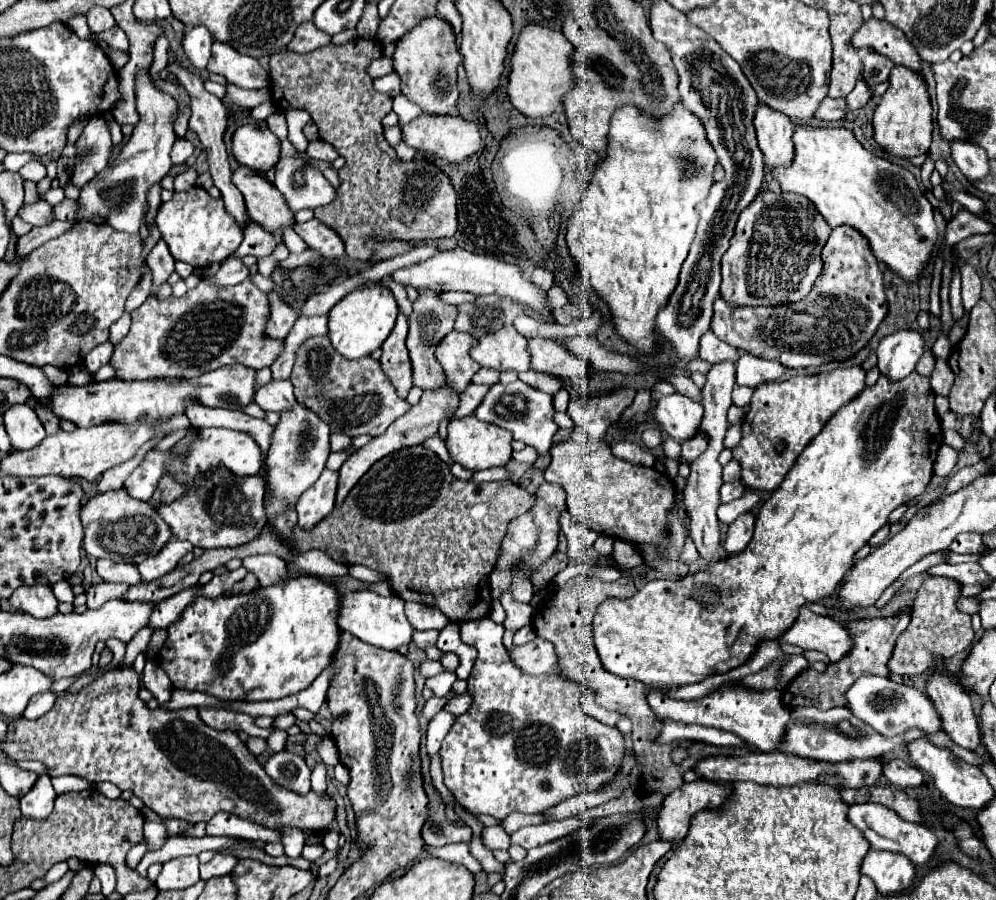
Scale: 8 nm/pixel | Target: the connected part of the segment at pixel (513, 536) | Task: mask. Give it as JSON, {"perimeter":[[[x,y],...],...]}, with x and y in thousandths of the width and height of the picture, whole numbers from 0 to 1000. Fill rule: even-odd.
{"perimeter":[[[549,534],[545,539],[541,539],[541,543],[537,548],[535,563],[511,581],[509,594],[505,597],[505,603],[503,603],[505,608],[501,612],[497,632],[499,634],[513,634],[519,628],[525,628],[525,634],[529,634],[529,639],[539,634],[559,610],[561,592],[563,592],[561,574],[565,572],[565,568],[569,568],[565,541],[559,537],[549,537]]]}

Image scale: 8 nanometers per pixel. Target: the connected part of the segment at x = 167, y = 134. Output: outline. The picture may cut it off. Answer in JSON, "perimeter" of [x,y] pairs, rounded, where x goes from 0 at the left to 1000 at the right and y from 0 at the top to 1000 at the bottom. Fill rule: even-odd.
{"perimeter":[[[144,81],[138,88],[138,123],[142,128],[142,134],[136,139],[134,150],[130,157],[121,163],[121,168],[115,172],[109,183],[97,192],[87,208],[81,210],[77,221],[77,237],[73,246],[53,246],[43,252],[33,252],[27,261],[19,263],[17,270],[17,283],[29,283],[39,272],[47,270],[49,266],[55,266],[63,259],[69,259],[77,248],[91,248],[95,241],[101,241],[105,250],[109,250],[115,257],[126,259],[140,259],[148,232],[148,212],[152,206],[160,203],[170,190],[172,190],[172,163],[178,154],[174,146],[174,130],[178,123],[176,110],[172,106],[156,99],[154,90]]]}

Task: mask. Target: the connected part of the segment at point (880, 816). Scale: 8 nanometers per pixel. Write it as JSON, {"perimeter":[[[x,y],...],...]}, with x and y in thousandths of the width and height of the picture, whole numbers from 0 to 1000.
{"perimeter":[[[883,892],[854,894],[852,897],[852,910],[854,910],[854,914],[858,914],[858,919],[862,919],[868,926],[868,930],[874,937],[874,943],[891,943],[897,948],[905,948],[911,954],[915,954],[915,959],[919,959],[919,961],[931,959],[931,954],[939,946],[941,930],[931,919],[927,919],[925,914],[913,914],[913,912],[905,910],[893,897],[885,897]]]}

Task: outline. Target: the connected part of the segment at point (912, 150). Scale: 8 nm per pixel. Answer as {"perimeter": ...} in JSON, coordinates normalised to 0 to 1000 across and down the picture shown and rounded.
{"perimeter":[[[899,72],[893,83],[893,99],[885,108],[877,128],[877,154],[899,174],[929,172],[937,148],[937,117],[929,86],[913,74]]]}

